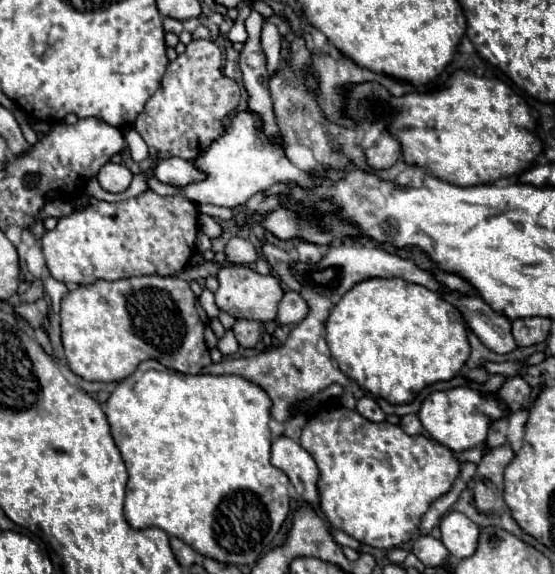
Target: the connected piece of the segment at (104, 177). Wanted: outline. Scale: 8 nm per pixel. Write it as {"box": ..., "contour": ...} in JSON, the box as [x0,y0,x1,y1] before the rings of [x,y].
{"box":[99,163,133,193],"contour":[[[107,163],[101,167],[99,175],[99,185],[109,191],[109,193],[123,193],[127,191],[133,175],[125,165],[117,165],[117,163]]]}

